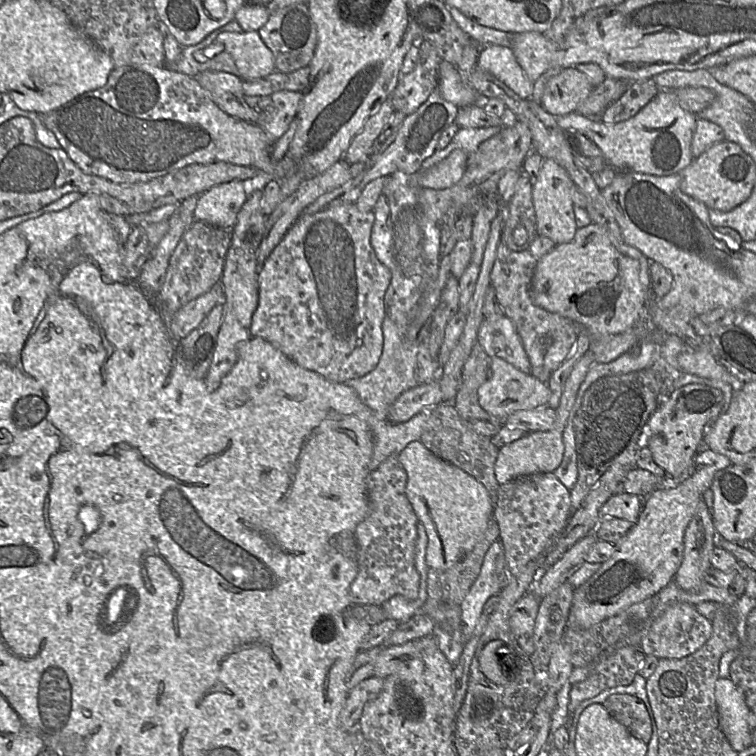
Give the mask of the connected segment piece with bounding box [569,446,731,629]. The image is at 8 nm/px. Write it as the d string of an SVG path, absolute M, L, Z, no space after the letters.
M702 446L695 456L693 473L688 478L681 480L674 487L658 488L647 496L643 500L643 507L637 521L616 545L613 556L601 564L599 570L584 584L574 589L569 612L569 624L584 629L590 628L633 604L654 597L672 581L683 558L684 532L689 519L705 491L710 489L716 472L730 464L731 462L726 456Z

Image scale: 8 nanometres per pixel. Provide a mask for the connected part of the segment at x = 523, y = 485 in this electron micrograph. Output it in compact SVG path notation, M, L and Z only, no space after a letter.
M553 473L520 476L500 485L494 497L493 520L499 528L498 540L510 576L516 576L528 562L541 557L550 548L550 543L564 530L571 510L570 490Z

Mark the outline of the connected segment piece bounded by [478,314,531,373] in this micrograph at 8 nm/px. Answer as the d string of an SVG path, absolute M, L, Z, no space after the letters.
M504 314L497 319L483 319L478 329L478 342L488 356L502 358L520 371L531 373L531 365L515 325Z

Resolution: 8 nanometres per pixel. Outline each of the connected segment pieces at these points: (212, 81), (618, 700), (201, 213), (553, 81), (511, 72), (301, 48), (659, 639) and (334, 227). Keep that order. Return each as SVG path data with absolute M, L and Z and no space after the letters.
M204 71L197 75L200 86L207 91L211 100L228 115L258 123L261 113L247 106L242 90L242 79L224 71Z
M613 694L602 705L632 736L649 743L653 717L642 700L631 694Z
M242 181L213 186L197 197L194 221L219 228L232 228L246 199Z
M575 67L565 68L547 81L541 105L555 117L577 112L593 88L584 73Z
M498 45L480 48L477 66L496 77L523 99L531 99L533 83L517 62L511 48Z
M292 5L269 15L258 33L274 57L275 70L289 74L311 62L316 44L317 32L307 5Z
M677 602L666 610L652 623L644 636L640 647L646 656L658 659L681 659L701 648L712 635L712 621L702 616L696 606Z
M355 204L338 205L314 214L300 215L259 268L259 301L252 316L251 336L264 339L301 367L317 372L332 382L344 383L349 379L360 378L372 371L383 350L384 297L391 280L390 270L377 259L371 246L370 238L373 223L374 213L372 211L361 212Z

